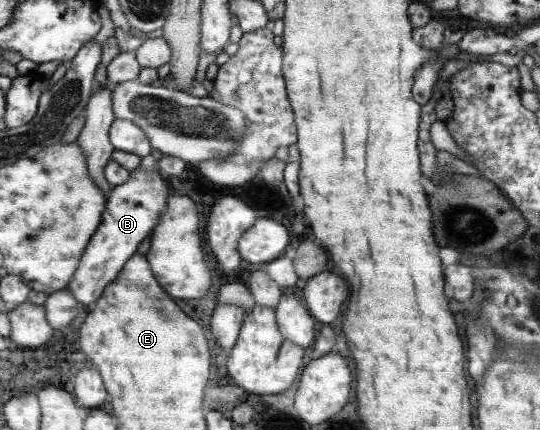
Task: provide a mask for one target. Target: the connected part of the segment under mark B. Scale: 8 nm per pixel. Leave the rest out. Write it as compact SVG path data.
M157 167L151 171L133 169L125 183L109 191L107 199L107 209L100 229L93 234L92 241L80 259L79 269L67 287L85 310L101 297L107 285L116 281L124 271L125 265L131 261L139 243L151 231L155 231L157 225L160 225L161 217L165 215L165 210L168 209L167 185L159 177Z

